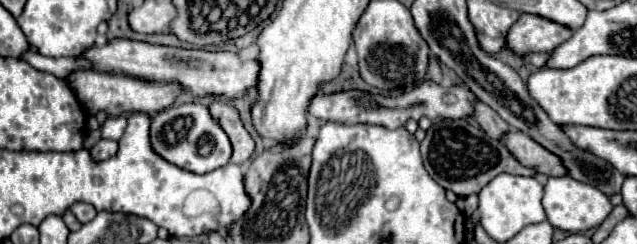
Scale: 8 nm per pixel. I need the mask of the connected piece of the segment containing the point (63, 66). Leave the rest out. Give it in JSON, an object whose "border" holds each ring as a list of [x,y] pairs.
{"border":[[[27,50],[21,58],[25,62],[29,62],[33,68],[37,68],[41,72],[49,72],[57,78],[65,78],[73,70],[89,70],[89,62],[81,60],[81,58],[45,58],[31,50]]]}

